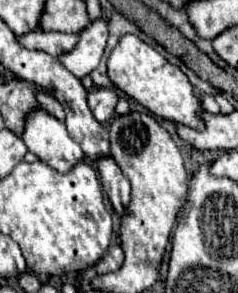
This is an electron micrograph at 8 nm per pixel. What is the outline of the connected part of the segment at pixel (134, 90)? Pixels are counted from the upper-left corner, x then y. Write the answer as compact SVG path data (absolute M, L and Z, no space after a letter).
M124 35L118 41L108 57L108 77L120 91L136 99L156 117L168 119L172 123L182 123L192 129L204 129L204 119L200 117L200 99L188 77L178 67L170 65L162 55L158 55L150 45L140 41L136 35Z

